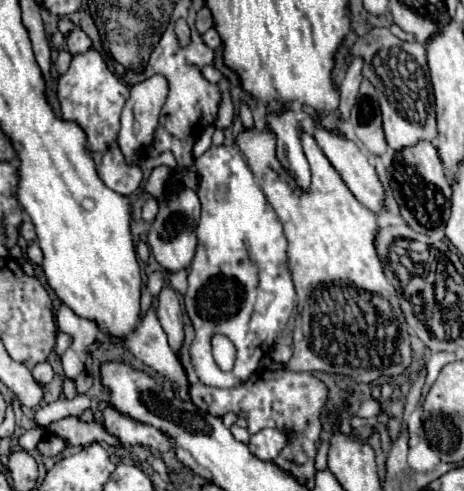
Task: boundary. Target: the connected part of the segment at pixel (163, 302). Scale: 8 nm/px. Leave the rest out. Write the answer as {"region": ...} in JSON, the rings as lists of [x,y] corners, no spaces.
{"region":[[[164,286],[158,296],[156,314],[160,320],[160,326],[164,328],[168,336],[168,344],[174,352],[178,352],[184,344],[184,326],[182,326],[182,308],[178,302],[178,296],[172,288]]]}

